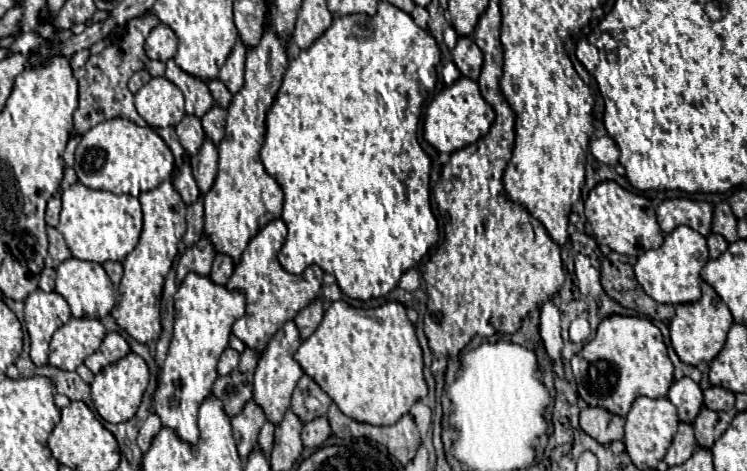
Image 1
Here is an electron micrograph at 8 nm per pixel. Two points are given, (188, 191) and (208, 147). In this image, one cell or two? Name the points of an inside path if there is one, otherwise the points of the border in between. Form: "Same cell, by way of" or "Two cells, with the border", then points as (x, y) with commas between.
Two cells, with the border (188, 160), (192, 170), (192, 175), (196, 180), (198, 189), (200, 190), (201, 194)

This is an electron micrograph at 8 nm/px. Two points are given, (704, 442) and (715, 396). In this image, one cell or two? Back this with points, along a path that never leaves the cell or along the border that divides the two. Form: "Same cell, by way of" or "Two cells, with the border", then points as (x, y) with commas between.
Two cells, with the border (703, 406), (706, 406), (708, 409), (710, 409), (710, 411), (725, 411), (726, 413), (734, 413)

